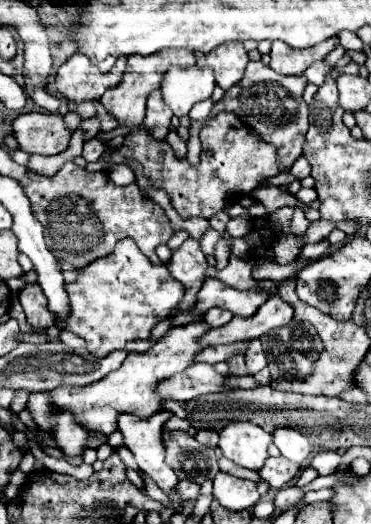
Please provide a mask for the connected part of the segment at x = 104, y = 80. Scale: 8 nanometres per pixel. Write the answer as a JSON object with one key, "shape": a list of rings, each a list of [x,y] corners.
{"shape":[[[75,52],[73,56],[67,58],[65,64],[59,66],[59,76],[53,80],[53,90],[63,94],[67,100],[73,102],[83,102],[83,100],[97,100],[103,96],[107,88],[113,88],[119,84],[121,74],[125,70],[125,56],[119,56],[111,72],[99,72],[91,60]]]}

